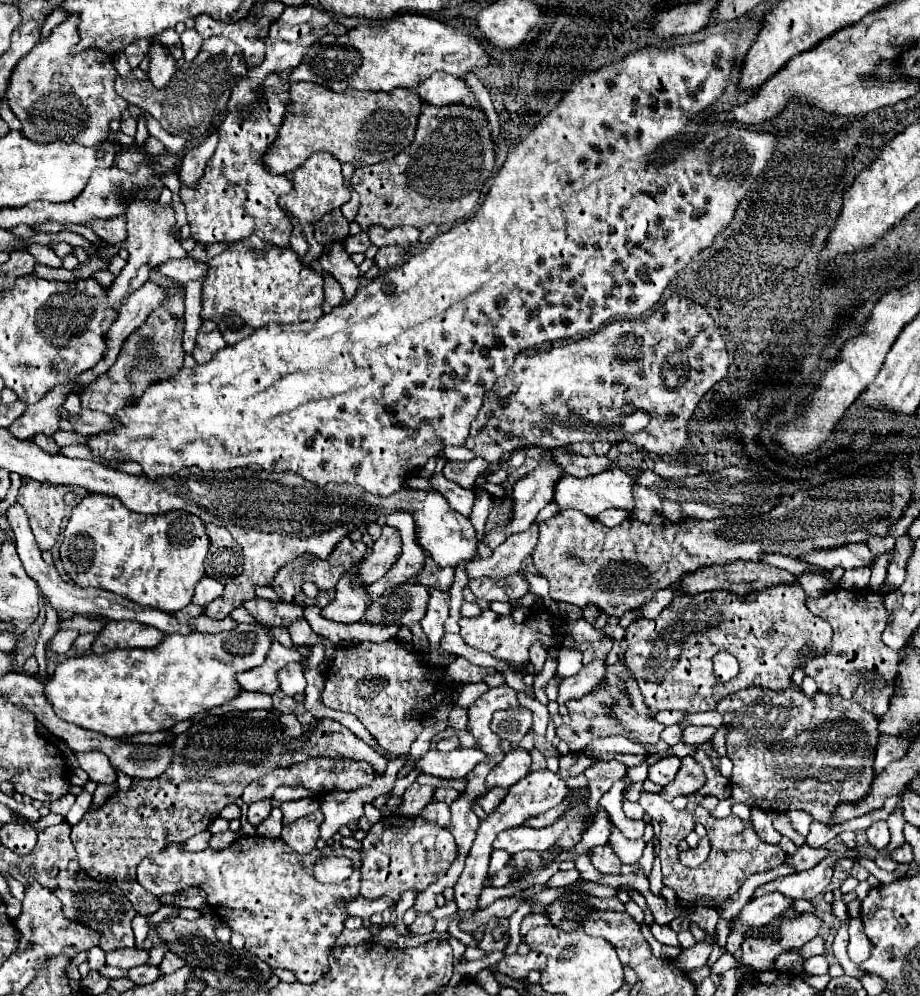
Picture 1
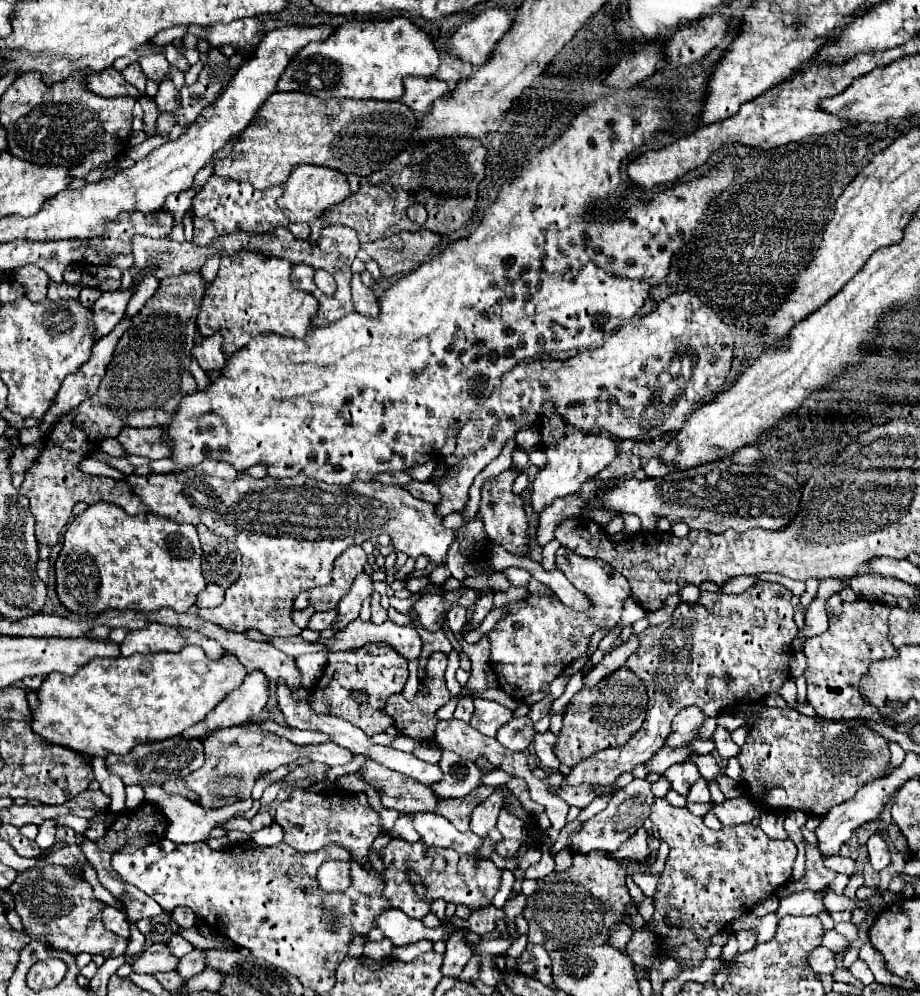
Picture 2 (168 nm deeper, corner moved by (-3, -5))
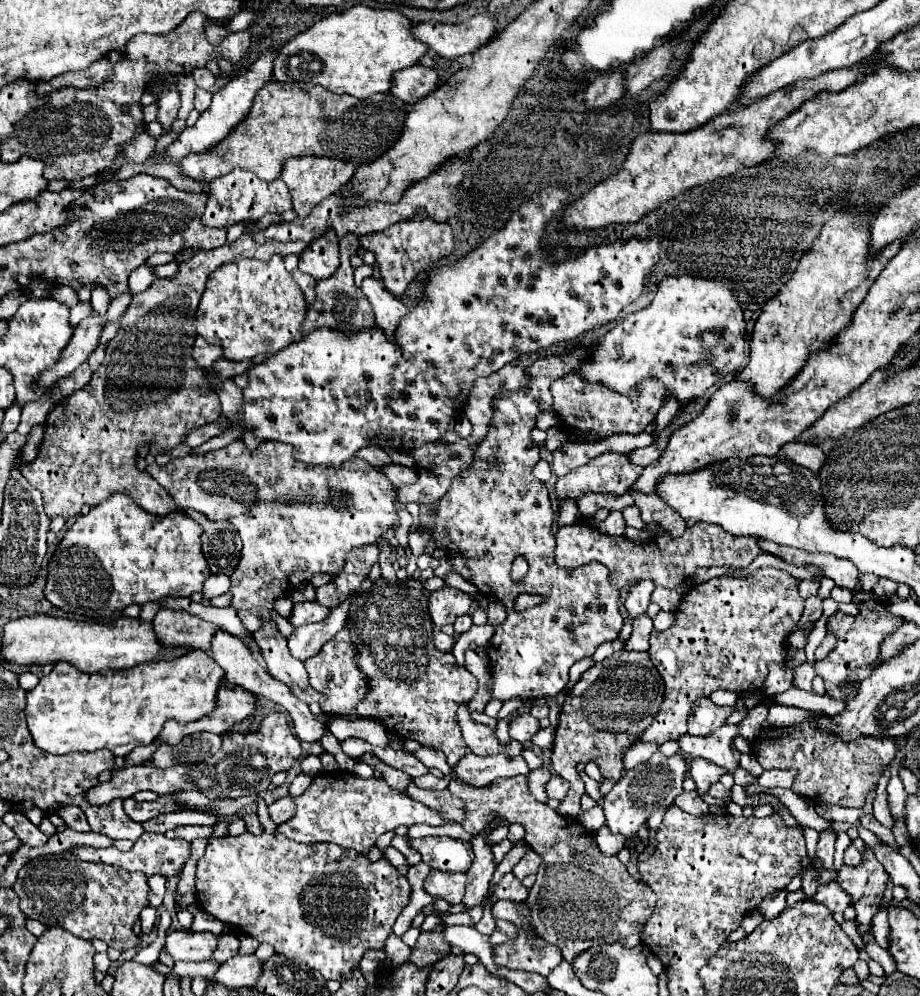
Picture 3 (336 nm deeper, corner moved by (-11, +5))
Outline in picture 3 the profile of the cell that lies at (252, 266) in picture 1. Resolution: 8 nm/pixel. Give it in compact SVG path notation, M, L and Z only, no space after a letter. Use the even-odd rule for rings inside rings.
M277 254L269 262L257 262L257 260L239 260L239 262L227 262L219 266L207 280L207 288L201 296L201 304L195 316L197 334L207 338L209 342L221 342L223 356L231 360L263 360L273 352L283 350L301 334L301 324L307 314L307 302L303 298L303 292L299 290L293 276L285 270L283 258Z

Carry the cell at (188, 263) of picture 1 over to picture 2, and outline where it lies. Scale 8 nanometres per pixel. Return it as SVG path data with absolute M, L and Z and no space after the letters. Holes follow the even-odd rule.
M147 276L139 284L135 284L133 294L129 298L129 304L127 304L125 318L135 316L135 312L139 312L139 308L143 308L143 304L151 298L151 292L155 292L155 284L159 284L159 280L153 278L153 276Z

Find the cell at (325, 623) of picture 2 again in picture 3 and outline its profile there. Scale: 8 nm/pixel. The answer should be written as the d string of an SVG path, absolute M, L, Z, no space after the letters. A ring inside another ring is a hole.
M301 602L295 604L293 614L291 614L291 624L297 628L301 624L309 624L309 622L321 622L323 618L327 618L331 610L325 606L319 606L317 602Z

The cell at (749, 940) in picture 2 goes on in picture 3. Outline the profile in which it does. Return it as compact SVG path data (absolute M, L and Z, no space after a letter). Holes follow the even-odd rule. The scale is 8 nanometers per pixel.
M779 890L777 894L767 896L767 898L759 904L759 908L757 908L757 910L763 914L763 918L765 918L765 920L779 916L779 914L781 914L781 910L785 908L785 896L787 896L787 892L785 892L785 890Z

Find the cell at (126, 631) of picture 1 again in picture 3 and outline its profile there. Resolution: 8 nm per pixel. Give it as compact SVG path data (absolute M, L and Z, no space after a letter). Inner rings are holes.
M161 608L153 618L153 632L161 646L189 646L209 650L211 636L219 630L211 622L205 622L183 610L165 610Z

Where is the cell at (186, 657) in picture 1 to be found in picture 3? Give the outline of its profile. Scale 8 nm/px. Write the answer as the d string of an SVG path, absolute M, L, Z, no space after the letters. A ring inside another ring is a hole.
M181 648L181 654L171 660L143 662L141 666L133 666L127 670L103 670L95 674L79 672L69 662L59 662L55 668L39 680L39 684L27 692L25 716L29 724L29 732L33 736L35 746L51 754L67 754L75 750L99 750L107 748L115 756L127 756L139 744L151 744L161 732L167 720L177 720L179 724L195 722L197 718L205 718L215 710L217 690L225 678L219 664L207 656L205 650L199 648Z

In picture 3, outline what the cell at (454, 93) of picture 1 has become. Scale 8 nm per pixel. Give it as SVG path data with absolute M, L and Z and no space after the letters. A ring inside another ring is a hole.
M421 64L403 68L395 74L391 94L407 104L415 104L423 96L431 94L439 86L439 76L433 68L425 68Z

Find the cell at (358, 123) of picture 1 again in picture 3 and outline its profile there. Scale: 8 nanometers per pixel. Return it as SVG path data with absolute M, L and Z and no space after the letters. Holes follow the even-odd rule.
M269 82L257 92L247 118L223 142L205 154L189 154L179 168L181 174L199 182L211 182L235 168L249 170L269 182L281 176L281 168L291 156L327 156L363 166L383 156L401 138L407 108L393 94L353 98L331 94L321 86L299 90L287 82Z

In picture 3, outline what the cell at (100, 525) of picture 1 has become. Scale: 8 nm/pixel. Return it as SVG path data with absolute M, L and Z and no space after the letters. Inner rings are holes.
M111 494L105 502L91 508L87 514L77 516L65 538L59 542L53 558L49 560L49 576L45 586L47 600L71 614L107 620L119 614L125 606L145 604L163 596L191 596L201 592L203 582L211 576L207 560L201 552L203 528L185 512L171 512L163 518L147 514L127 494Z

